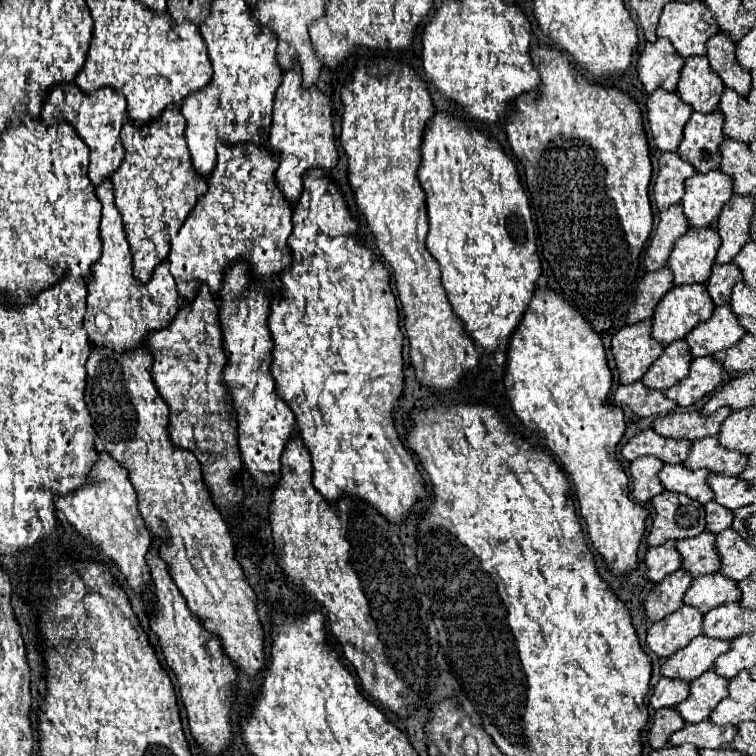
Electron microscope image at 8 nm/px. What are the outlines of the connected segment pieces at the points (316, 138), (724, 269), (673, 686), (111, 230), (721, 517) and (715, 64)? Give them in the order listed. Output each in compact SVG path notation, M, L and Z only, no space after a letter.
M298 69L284 73L280 87L274 93L274 119L268 137L268 149L278 155L278 169L274 173L278 189L284 193L290 205L302 195L302 177L308 169L318 167L328 177L338 163L338 153L334 145L334 129L332 129L332 107L330 99L320 93L316 87L304 89Z
M734 261L724 263L724 265L714 265L712 267L712 275L706 283L706 289L714 301L716 307L730 303L730 295L732 295L732 287L736 281L742 279L742 271L738 269L738 265Z
M660 677L660 681L654 687L654 695L650 697L650 705L654 709L660 707L674 707L682 703L690 695L690 681Z
M106 179L100 187L96 187L96 195L102 203L102 223L100 223L100 239L102 239L102 255L92 265L92 283L88 285L88 307L84 317L84 327L88 331L88 339L94 347L110 347L116 353L128 353L136 347L142 347L146 337L156 331L168 327L174 315L180 309L180 297L176 295L176 283L168 271L168 263L162 263L152 273L152 279L142 285L132 277L132 255L122 229L122 217L114 207L112 183Z
M708 501L704 507L706 507L706 529L708 531L720 533L722 529L728 529L732 525L734 513L730 509L726 509L714 501Z
M718 31L712 35L706 43L708 47L708 59L712 69L720 75L720 79L726 83L726 87L736 89L740 95L750 95L752 89L752 73L744 69L736 59L736 43L730 39L728 33Z

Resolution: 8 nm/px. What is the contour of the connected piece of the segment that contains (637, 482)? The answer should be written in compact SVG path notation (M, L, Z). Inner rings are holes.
M640 457L634 459L630 465L630 475L632 475L632 487L634 487L634 497L636 501L650 501L654 495L664 491L664 485L658 479L660 469L664 463L658 457Z

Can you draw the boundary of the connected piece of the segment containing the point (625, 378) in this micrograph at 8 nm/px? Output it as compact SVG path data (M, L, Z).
M652 319L622 327L612 337L612 353L620 371L620 383L632 383L644 377L648 367L664 353L664 345L652 335Z

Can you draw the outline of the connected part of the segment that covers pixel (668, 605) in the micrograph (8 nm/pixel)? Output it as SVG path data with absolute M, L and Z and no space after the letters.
M678 569L656 583L646 599L646 615L650 621L658 621L684 605L684 593L692 581L692 575L686 569Z

